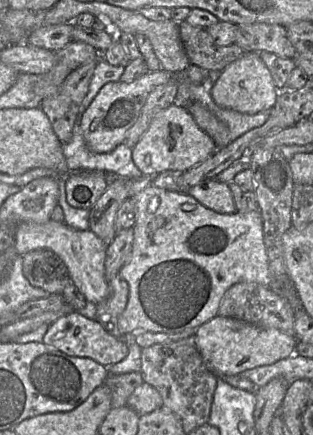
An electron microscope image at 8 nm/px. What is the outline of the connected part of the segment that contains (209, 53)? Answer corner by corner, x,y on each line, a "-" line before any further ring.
185,20
178,25
178,28
179,28
180,38
181,38
184,50
185,50
185,52
189,58
189,61
190,61
190,65
194,65
194,66
197,66
197,67
200,67
200,68
206,69
206,70
222,71
229,64
236,61
238,58
243,56
245,53
250,53
250,52
243,51
235,43
230,46
226,46
226,47
216,46
213,43
211,37
209,36
209,34
206,32
205,29
200,28
200,27
191,26

